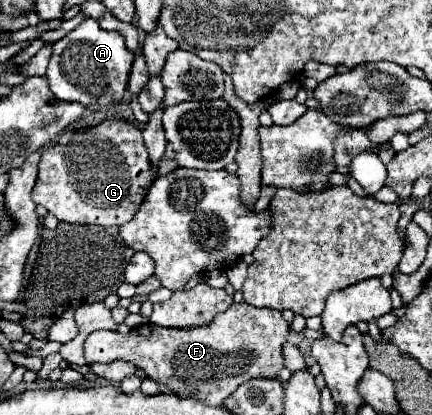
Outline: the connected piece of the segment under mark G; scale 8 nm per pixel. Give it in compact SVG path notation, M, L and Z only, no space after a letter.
M109 118L97 126L67 130L61 136L57 136L57 142L53 146L43 148L39 162L39 176L31 196L35 204L45 206L61 222L121 226L135 216L151 184L153 184L153 168L147 146L143 144L141 130L137 128L137 124L125 118Z

